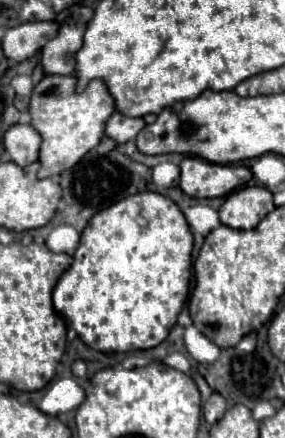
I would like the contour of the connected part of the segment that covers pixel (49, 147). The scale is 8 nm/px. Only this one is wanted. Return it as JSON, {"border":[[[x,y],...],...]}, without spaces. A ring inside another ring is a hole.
{"border":[[[44,76],[40,80],[40,84],[32,90],[30,108],[28,108],[28,112],[32,116],[30,124],[42,136],[42,148],[40,148],[40,158],[38,158],[38,162],[42,166],[38,170],[38,178],[52,178],[64,170],[70,170],[86,152],[90,152],[94,146],[98,146],[100,138],[104,136],[106,120],[114,112],[114,98],[110,96],[110,92],[102,80],[92,80],[82,94],[76,94],[74,86],[76,86],[74,76]]]}

